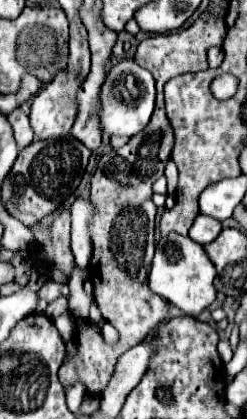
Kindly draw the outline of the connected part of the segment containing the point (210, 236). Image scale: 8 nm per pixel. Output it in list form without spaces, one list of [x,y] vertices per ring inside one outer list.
[[[199,214],[195,218],[191,230],[189,230],[189,238],[193,238],[195,242],[199,242],[201,246],[205,246],[205,244],[213,242],[221,234],[221,230],[223,230],[223,226],[221,226],[221,222],[217,218]]]

